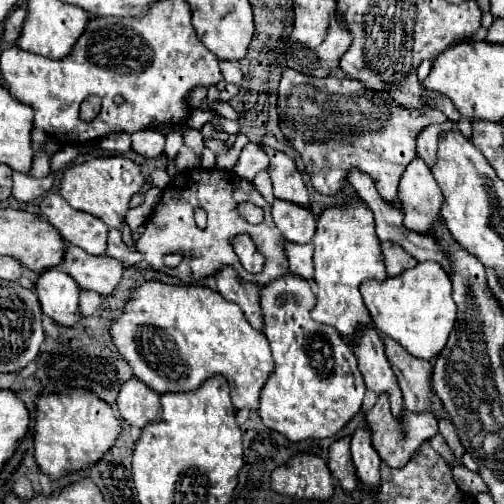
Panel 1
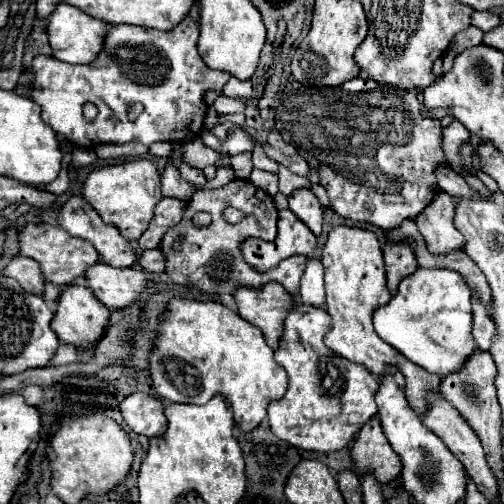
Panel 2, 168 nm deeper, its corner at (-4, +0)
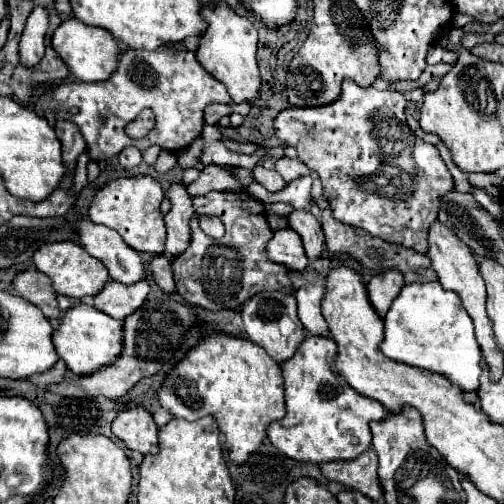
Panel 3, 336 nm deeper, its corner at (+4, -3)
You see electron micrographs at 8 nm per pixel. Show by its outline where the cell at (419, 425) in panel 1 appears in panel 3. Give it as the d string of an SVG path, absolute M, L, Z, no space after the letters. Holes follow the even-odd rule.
M364 451L350 461L332 461L322 465L322 473L330 481L340 481L356 491L368 495L374 501L380 501L384 491L378 479L378 455L376 451Z

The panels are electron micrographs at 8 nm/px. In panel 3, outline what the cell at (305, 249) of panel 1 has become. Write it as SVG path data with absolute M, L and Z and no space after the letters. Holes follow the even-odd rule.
M304 285L296 291L296 301L298 301L298 317L308 333L314 335L326 335L328 325L320 313L320 299L322 299L324 287L322 285Z

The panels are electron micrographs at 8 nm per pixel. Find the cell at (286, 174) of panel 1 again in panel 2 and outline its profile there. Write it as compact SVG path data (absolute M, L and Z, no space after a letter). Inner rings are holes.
M296 190L290 200L290 210L316 234L322 234L322 204L310 190Z

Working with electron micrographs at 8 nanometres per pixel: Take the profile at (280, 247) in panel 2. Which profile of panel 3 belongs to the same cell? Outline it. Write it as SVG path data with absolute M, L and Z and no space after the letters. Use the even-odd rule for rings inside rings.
M290 227L276 229L266 245L266 257L274 263L282 263L292 271L304 271L308 267L308 257L302 247L300 235Z

